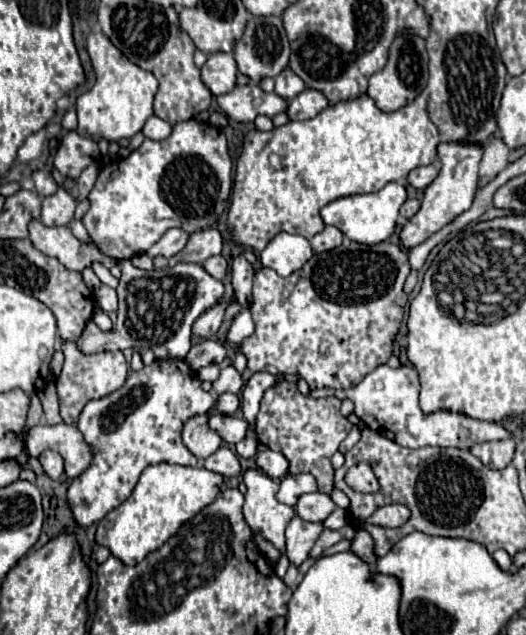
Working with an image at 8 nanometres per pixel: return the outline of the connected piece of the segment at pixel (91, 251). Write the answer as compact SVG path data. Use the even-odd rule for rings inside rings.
M40 220L30 222L30 236L32 244L44 252L46 256L54 256L64 264L68 270L82 272L84 268L92 264L104 264L106 268L112 268L116 262L102 254L94 244L80 242L68 226L44 226Z

